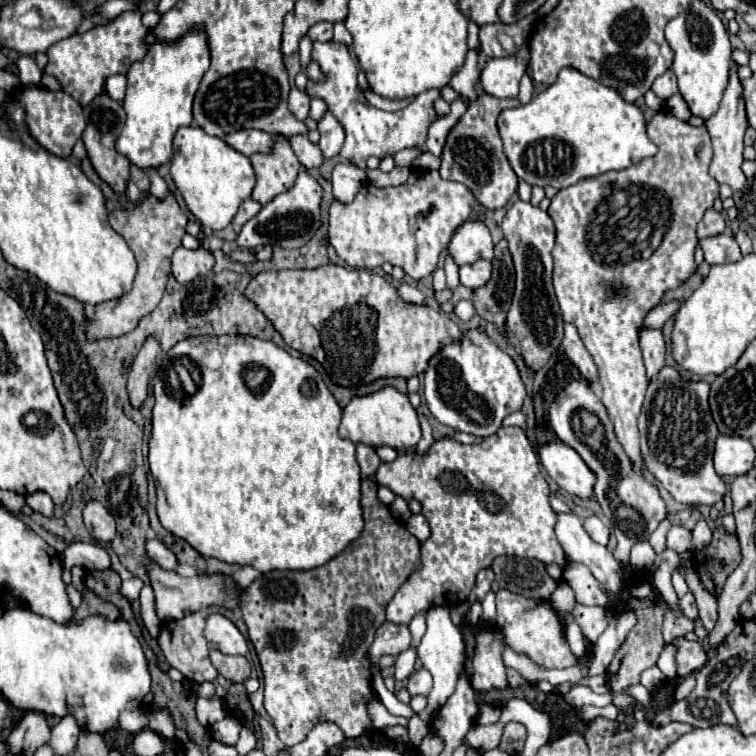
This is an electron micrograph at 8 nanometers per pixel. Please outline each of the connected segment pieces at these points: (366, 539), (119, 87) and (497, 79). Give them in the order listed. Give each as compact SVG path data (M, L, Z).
M363 479L361 481L361 507L363 507L363 521L365 521L365 527L363 527L363 533L359 539L355 539L341 555L337 555L335 559L331 559L327 565L323 567L317 567L317 569L311 569L311 571L271 571L271 573L265 573L261 575L259 579L255 579L249 587L245 587L239 595L239 609L241 609L241 615L243 615L243 621L247 625L247 631L249 631L249 639L257 651L257 657L259 657L259 663L261 663L261 669L263 669L263 685L265 685L265 711L269 713L277 733L279 733L279 739L291 747L295 743L301 743L305 739L305 735L311 731L311 727L315 727L315 723L319 721L333 721L337 723L345 737L359 737L363 735L365 731L371 729L371 717L367 713L367 703L373 695L371 691L371 663L367 659L367 649L371 647L373 643L373 635L375 635L375 629L385 621L385 607L387 603L393 599L395 591L407 581L407 577L419 567L419 541L417 537L413 537L401 521L397 521L387 505L383 505L379 499L377 499L377 483L371 481L371 479Z
M113 75L113 77L109 77L107 83L105 83L107 95L109 95L111 99L115 99L117 103L123 103L123 99L125 99L125 87L127 87L125 75Z
M523 45L509 57L489 59L481 71L483 91L493 97L517 97L519 79L529 63L529 47Z

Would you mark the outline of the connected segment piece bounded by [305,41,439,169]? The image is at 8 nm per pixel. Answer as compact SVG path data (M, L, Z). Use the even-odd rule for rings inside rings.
M315 41L311 59L315 59L321 67L321 73L325 75L325 81L307 81L305 93L313 99L323 99L329 107L329 111L339 119L339 123L345 129L345 143L341 149L341 157L349 159L353 165L365 169L365 163L369 157L389 157L395 155L401 149L411 149L411 147L423 147L427 139L427 129L429 125L437 119L437 113L433 109L433 101L439 97L439 89L435 91L423 91L423 95L417 95L413 103L409 103L401 111L381 111L377 107L371 107L365 101L363 91L357 85L357 65L349 55L349 49L341 43L335 41Z

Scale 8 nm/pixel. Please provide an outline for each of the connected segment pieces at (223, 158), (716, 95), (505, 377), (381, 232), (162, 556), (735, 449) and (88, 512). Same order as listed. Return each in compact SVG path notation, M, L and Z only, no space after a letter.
M181 127L173 139L175 155L171 159L171 177L183 195L187 209L201 221L205 229L225 229L243 199L251 197L255 173L249 157L229 147L223 139L207 135L201 127Z
M691 5L689 13L683 13L669 21L669 25L665 27L665 37L675 51L671 69L679 79L679 93L683 95L691 113L707 121L711 115L715 115L723 91L729 83L729 69L733 63L729 35L711 7Z
M483 329L465 331L455 343L443 345L425 369L423 395L431 415L447 427L489 437L499 431L503 419L523 407L525 385L511 359Z
M413 171L409 181L399 187L375 187L363 185L355 199L347 205L331 203L329 207L329 241L335 247L337 255L349 265L357 269L375 269L383 263L399 265L413 279L423 279L433 273L437 267L439 253L449 245L451 235L469 219L471 203L475 201L473 193L457 181L441 179L439 171Z
M151 539L151 541L147 541L145 549L147 549L147 557L153 559L159 567L169 569L169 571L173 571L173 569L177 567L177 557L175 557L175 555L173 555L173 553L171 553L159 539Z
M719 435L715 441L715 471L719 475L745 475L753 469L755 461L755 449L753 445L743 437L729 437Z
M97 501L87 503L83 511L85 527L97 541L113 541L115 537L115 519L111 513Z

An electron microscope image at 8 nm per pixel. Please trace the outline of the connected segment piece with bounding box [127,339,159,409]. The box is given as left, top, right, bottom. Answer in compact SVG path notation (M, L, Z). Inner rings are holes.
M147 339L129 371L127 393L133 409L141 409L141 405L149 395L149 379L155 369L157 355L159 355L159 343L155 339Z

